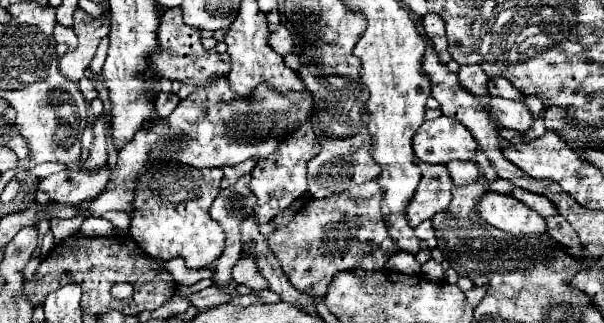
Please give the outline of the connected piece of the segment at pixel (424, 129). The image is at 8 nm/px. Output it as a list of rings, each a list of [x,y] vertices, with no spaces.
[[[441,115],[433,121],[423,121],[413,137],[413,151],[421,161],[447,163],[447,161],[473,161],[479,145],[471,131],[457,119]]]

